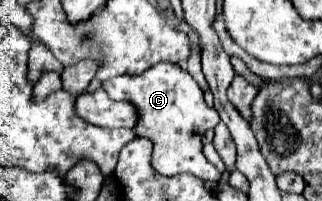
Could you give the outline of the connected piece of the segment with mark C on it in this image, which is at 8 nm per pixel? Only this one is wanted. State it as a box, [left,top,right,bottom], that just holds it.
[102,62,220,182]

